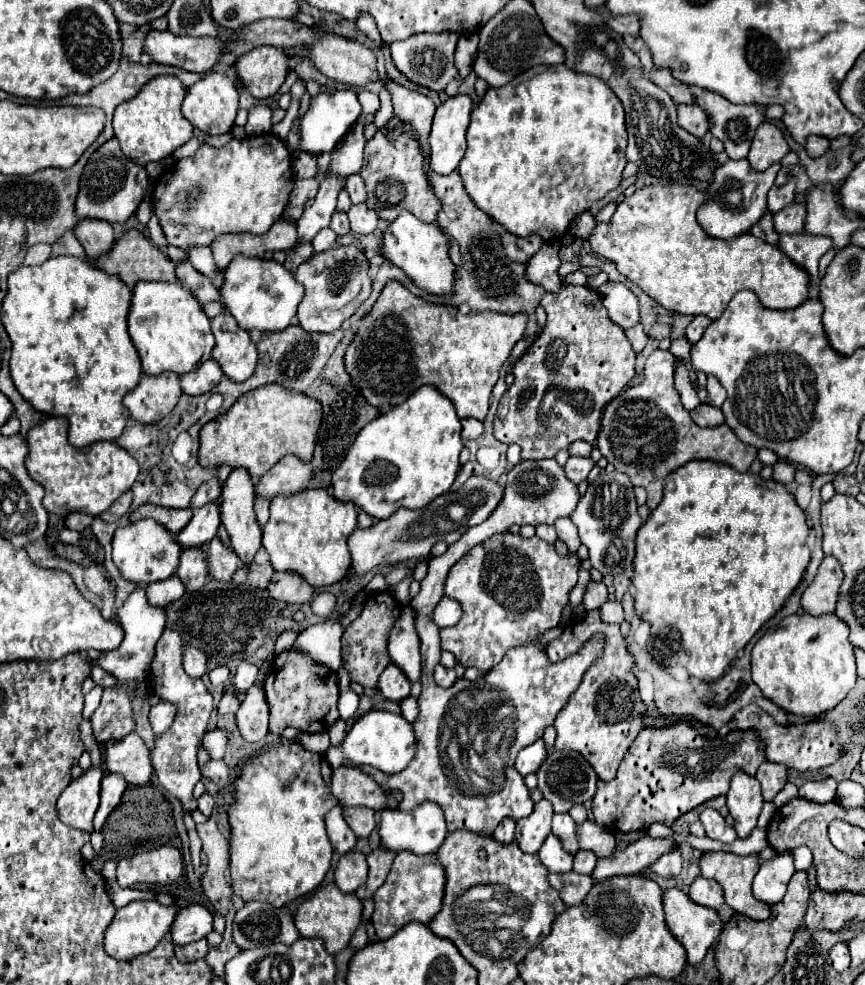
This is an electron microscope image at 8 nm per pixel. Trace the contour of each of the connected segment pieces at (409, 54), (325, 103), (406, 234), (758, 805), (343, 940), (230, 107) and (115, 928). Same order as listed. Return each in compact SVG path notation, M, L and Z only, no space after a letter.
M440 32L440 34L420 34L420 36L410 36L408 40L390 44L390 52L392 52L392 60L396 64L396 68L410 78L412 82L426 86L430 90L442 92L444 86L454 80L458 76L458 70L454 66L454 48L456 48L458 36L456 34L448 34L448 32Z
M334 90L334 92L320 92L318 96L310 98L308 110L300 118L300 142L298 150L308 154L322 154L332 152L336 144L342 140L342 136L352 128L356 118L360 116L360 102L356 98L354 90Z
M400 212L400 216L386 228L386 232L382 232L380 252L388 262L402 268L422 290L442 296L452 292L454 264L448 258L448 240L442 236L436 224L426 224L410 212Z
M736 772L736 776L732 776L730 780L726 800L738 836L746 838L756 826L756 820L762 810L764 800L760 794L760 782L754 776L748 776L746 772Z
M334 884L324 886L312 898L302 902L294 918L296 928L304 938L324 940L328 944L328 952L332 954L338 954L340 950L348 948L360 920L362 920L362 902L356 898L356 894L344 894Z
M218 72L206 74L202 80L192 84L186 92L186 98L182 102L182 114L184 118L204 134L226 134L234 126L234 118L238 112L238 90L236 84L226 76Z
M130 902L126 904L124 908L120 908L112 920L112 924L108 926L108 932L106 932L106 952L116 956L118 960L128 960L132 956L138 956L138 954L144 954L144 952L150 952L166 934L168 934L168 928L176 916L178 908L176 906L162 906L158 902Z

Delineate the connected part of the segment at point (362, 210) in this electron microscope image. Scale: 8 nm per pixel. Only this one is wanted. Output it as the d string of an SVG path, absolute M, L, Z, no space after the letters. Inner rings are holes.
M364 202L362 204L354 204L348 210L348 218L350 218L350 228L356 234L370 234L376 228L376 212L372 212Z

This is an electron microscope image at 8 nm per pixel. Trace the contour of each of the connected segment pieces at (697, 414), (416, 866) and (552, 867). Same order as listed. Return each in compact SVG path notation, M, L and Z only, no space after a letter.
M700 404L698 408L694 408L690 412L692 420L698 424L698 426L718 426L718 424L724 424L724 414L720 408L716 406L708 406L708 404Z
M408 850L398 852L386 882L374 894L376 910L372 914L372 924L376 928L376 936L380 940L386 940L408 922L428 924L442 908L444 888L446 888L446 870L436 854L418 856Z
M550 834L538 850L540 862L549 873L566 873L572 870L573 856L568 853L556 834Z

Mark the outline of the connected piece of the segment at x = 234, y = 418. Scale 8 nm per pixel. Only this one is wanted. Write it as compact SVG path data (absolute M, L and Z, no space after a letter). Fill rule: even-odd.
M280 384L260 386L240 396L240 400L228 412L202 426L198 460L204 466L244 466L256 482L262 478L262 474L268 472L268 468L272 468L272 464L276 464L286 454L296 454L302 460L310 460L320 424L320 400L300 392L292 392L288 388L282 388Z

